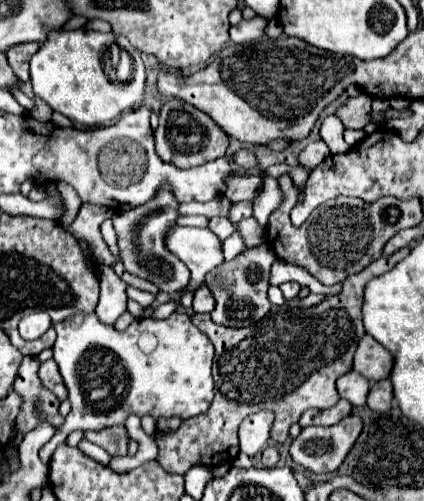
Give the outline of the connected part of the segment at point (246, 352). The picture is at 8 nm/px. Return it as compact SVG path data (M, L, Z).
M400 250L394 256L390 256L390 260L386 258L378 258L376 262L372 262L368 268L364 268L362 272L350 276L344 282L342 294L340 296L330 296L326 298L322 304L314 306L314 308L292 308L292 306L274 306L266 318L262 318L256 326L250 328L224 328L224 326L216 326L210 320L210 314L194 314L192 320L194 324L212 340L214 348L216 348L216 356L214 356L214 400L212 406L208 408L208 412L194 416L194 418L186 418L182 420L180 428L174 432L160 432L156 434L154 442L158 444L158 456L156 462L168 470L170 474L186 474L192 466L202 464L208 468L214 468L218 464L226 464L226 462L234 462L240 446L238 446L238 426L240 422L256 412L256 410L272 410L276 414L276 420L272 424L270 430L270 438L274 442L284 442L288 438L288 430L294 422L298 422L298 418L302 416L304 410L308 408L332 408L340 396L336 394L336 380L352 370L352 358L356 352L356 346L360 342L360 338L366 334L364 326L362 326L362 296L364 296L364 286L384 274L386 270L390 270L396 262L400 262L406 256L408 250Z

